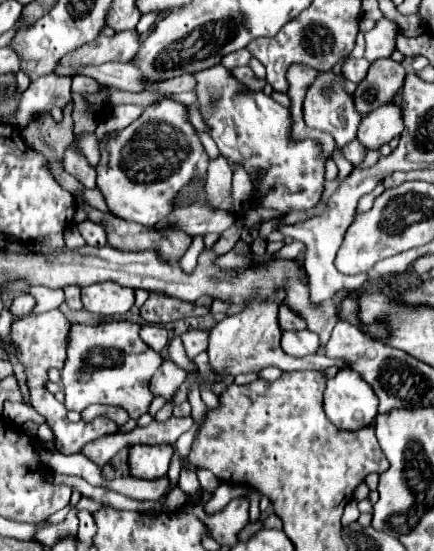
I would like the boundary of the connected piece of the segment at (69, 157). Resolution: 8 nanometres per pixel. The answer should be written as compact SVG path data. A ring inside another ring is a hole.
M68 146L62 156L62 168L72 174L84 188L96 188L96 172L82 154L82 150L76 150L74 146Z

